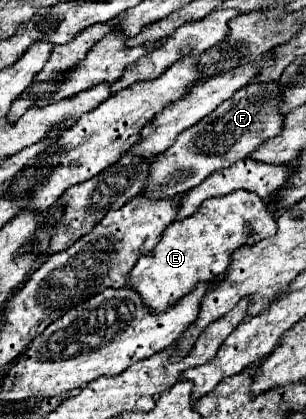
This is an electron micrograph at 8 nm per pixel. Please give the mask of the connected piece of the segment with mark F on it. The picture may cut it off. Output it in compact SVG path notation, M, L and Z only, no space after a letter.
M280 81L250 83L226 99L200 123L182 131L176 143L152 159L152 173L148 177L144 195L180 195L200 185L214 171L232 167L236 161L246 159L264 141L282 133L286 115L280 113L282 85Z

